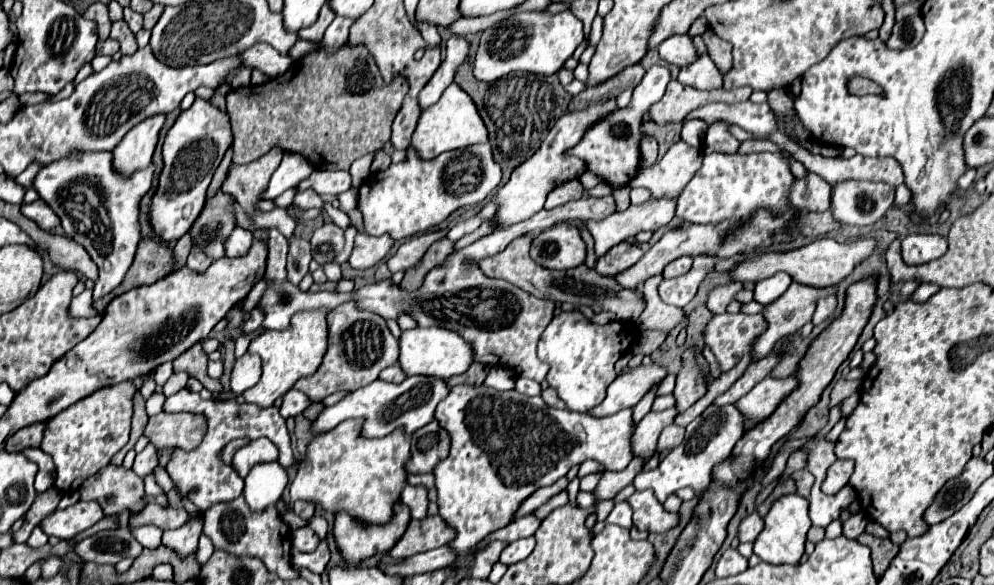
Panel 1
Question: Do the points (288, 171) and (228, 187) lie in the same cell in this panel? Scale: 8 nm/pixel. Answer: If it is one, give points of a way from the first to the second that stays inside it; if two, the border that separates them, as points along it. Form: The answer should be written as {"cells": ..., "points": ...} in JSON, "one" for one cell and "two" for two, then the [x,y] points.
{"cells":"two","points":[[261,200],[260,195],[262,194],[262,191],[266,190],[269,180],[273,175],[273,172],[275,172],[275,170],[281,165],[284,153]]}

